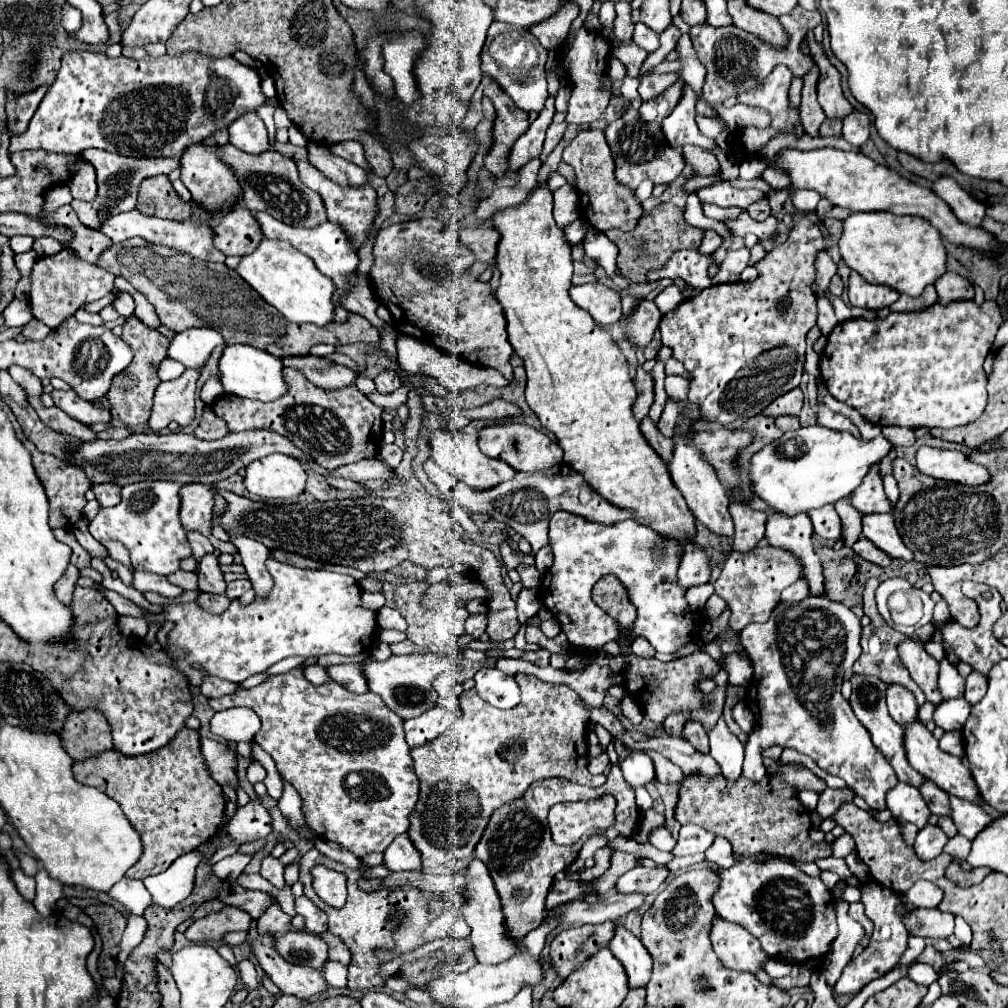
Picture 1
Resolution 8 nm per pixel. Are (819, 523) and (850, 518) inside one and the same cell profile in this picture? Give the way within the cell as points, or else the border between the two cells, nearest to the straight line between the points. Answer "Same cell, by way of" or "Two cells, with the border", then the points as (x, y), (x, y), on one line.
Two cells, with the border (834, 505), (836, 512), (838, 513), (838, 516), (841, 520), (841, 538)

